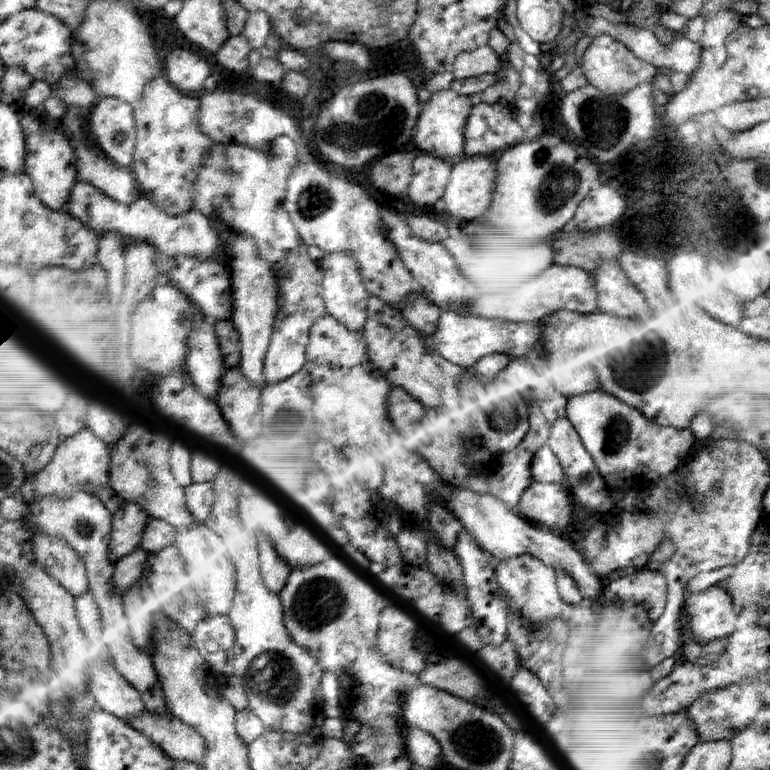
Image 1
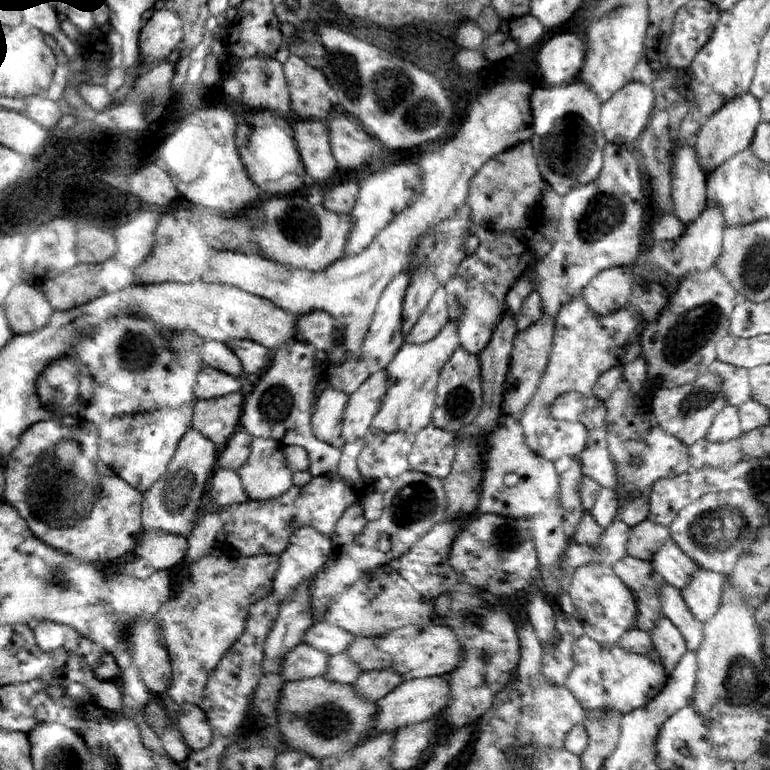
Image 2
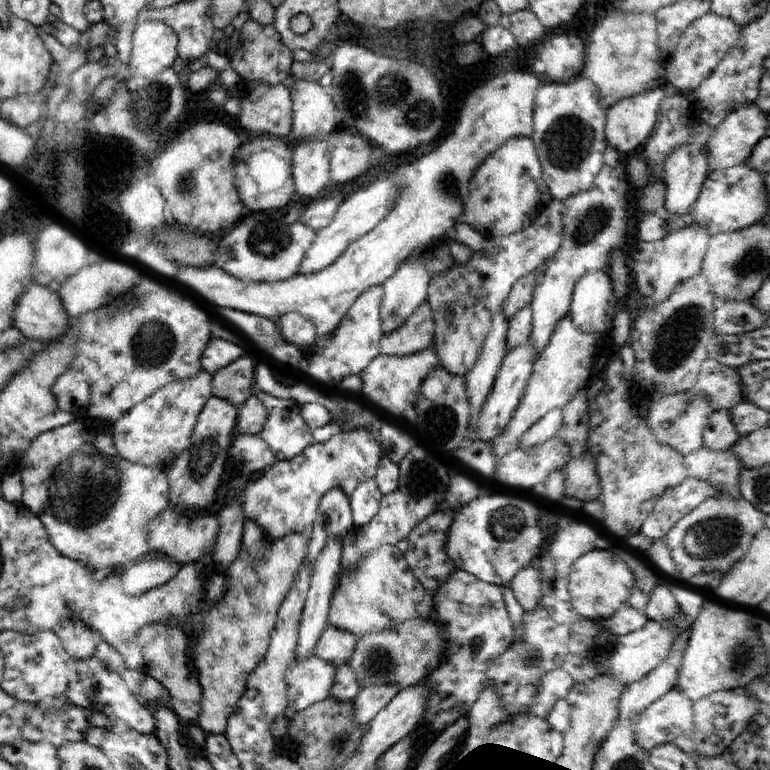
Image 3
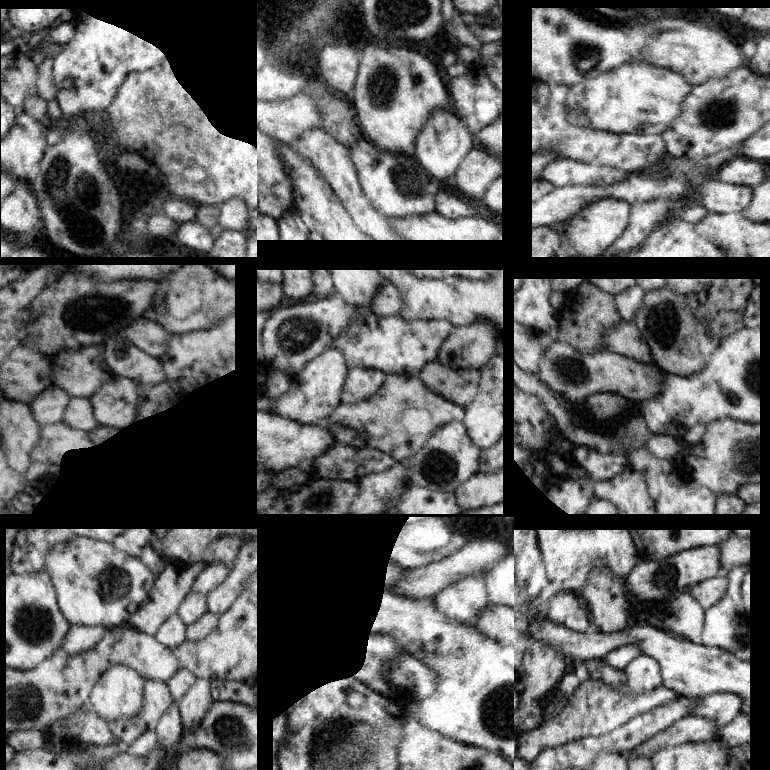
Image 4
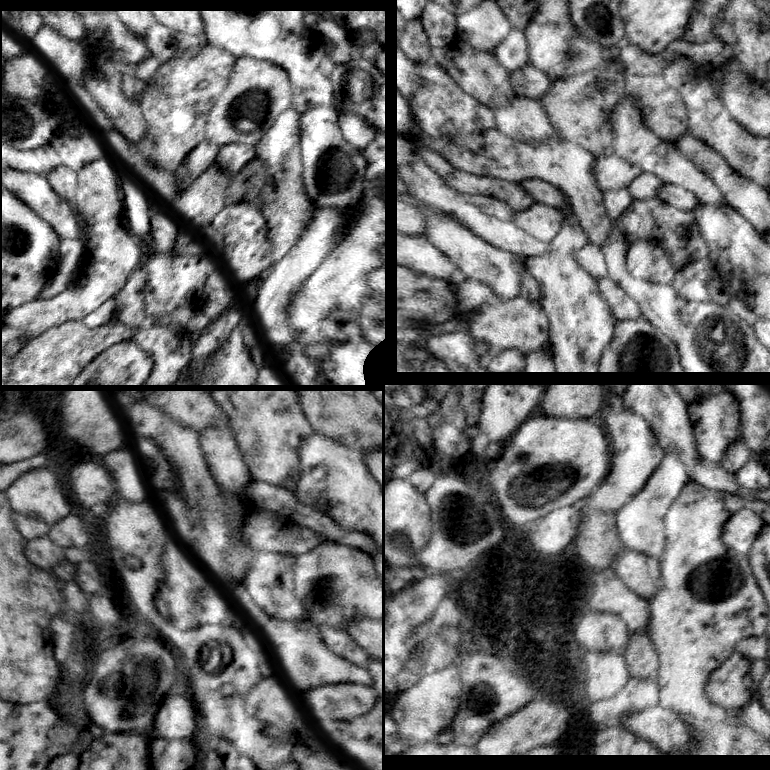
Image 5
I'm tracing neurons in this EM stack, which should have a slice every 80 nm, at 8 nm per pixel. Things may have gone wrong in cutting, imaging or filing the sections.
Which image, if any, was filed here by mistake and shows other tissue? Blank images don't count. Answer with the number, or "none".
none

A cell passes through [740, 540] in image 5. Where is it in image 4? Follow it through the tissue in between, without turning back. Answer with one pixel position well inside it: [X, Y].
[259, 231]

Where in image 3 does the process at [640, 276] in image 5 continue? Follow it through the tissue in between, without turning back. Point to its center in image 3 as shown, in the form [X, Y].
[598, 585]

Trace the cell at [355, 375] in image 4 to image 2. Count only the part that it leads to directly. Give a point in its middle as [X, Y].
[362, 402]

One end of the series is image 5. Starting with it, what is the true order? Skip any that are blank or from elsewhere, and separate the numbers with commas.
5, 1, 4, 3, 2

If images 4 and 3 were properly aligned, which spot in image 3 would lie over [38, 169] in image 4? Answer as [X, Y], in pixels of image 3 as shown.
[337, 112]

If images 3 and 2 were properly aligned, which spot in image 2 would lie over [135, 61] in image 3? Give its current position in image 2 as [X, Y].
[138, 62]

